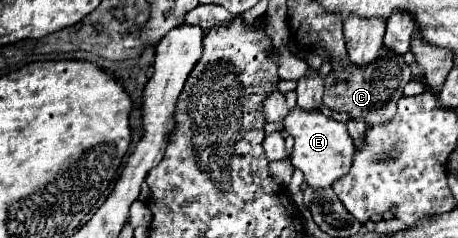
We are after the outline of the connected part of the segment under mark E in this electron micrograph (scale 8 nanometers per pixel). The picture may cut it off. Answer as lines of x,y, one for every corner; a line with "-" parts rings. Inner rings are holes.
302,108
290,110
284,128
294,138
294,150
292,150
292,164
294,168
304,172
304,182
310,188
330,188
336,178
342,178
352,168
352,158
356,154
354,140
350,138
346,124
334,120
332,116
324,116
320,110
316,112
304,112

